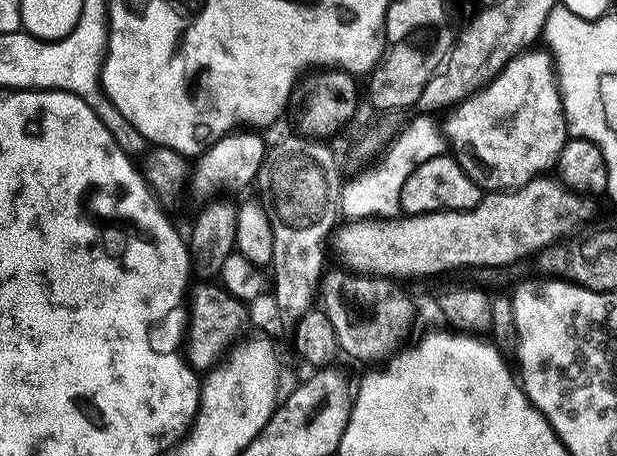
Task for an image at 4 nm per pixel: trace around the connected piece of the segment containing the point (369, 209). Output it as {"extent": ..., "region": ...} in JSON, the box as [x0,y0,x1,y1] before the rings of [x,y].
{"extent":[348,114,448,218],"region":[[[418,114],[402,133],[395,137],[395,140],[387,147],[381,157],[380,166],[360,177],[357,181],[352,181],[348,188],[354,193],[354,212],[358,218],[382,218],[389,214],[400,212],[400,198],[402,186],[405,185],[406,178],[410,176],[417,164],[429,161],[432,157],[443,156],[448,150],[448,140],[443,127],[433,121],[431,115]]]}

